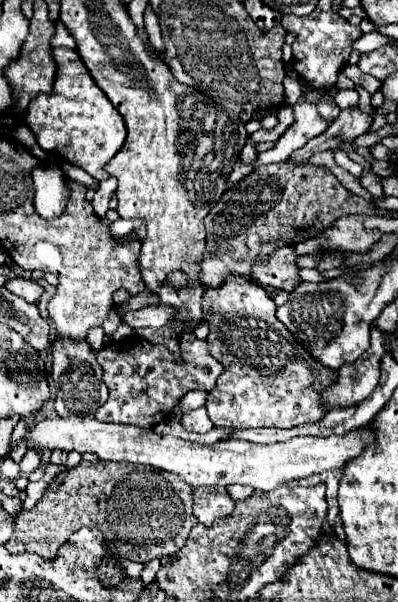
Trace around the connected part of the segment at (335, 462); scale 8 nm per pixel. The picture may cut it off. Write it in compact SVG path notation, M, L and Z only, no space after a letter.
M93 414L81 416L67 416L67 418L49 418L29 432L27 436L33 440L35 450L43 448L59 448L59 450L75 450L75 452L91 452L97 454L101 460L117 460L117 462L131 462L131 464L147 464L167 472L181 476L193 488L197 486L229 486L229 484L247 484L255 490L275 490L283 482L307 478L317 472L325 470L339 470L345 466L347 460L359 456L363 448L375 440L375 432L369 428L351 430L343 436L327 436L327 438L293 438L283 444L253 444L245 440L221 440L211 446L193 444L175 436L155 434L149 428L129 426L129 424L103 424L95 420Z

